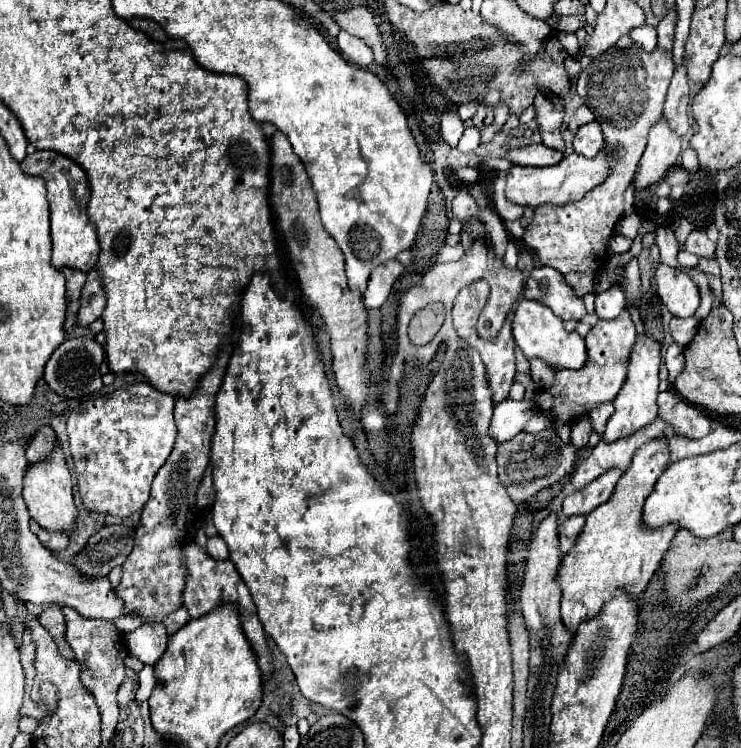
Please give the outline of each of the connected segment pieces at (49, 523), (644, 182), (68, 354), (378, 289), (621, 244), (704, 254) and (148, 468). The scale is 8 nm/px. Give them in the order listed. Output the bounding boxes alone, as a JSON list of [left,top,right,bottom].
[[23,448,79,534],[633,122,681,190],[45,336,103,398],[363,260,405,308],[607,234,633,255],[683,230,715,258],[67,382,175,518]]

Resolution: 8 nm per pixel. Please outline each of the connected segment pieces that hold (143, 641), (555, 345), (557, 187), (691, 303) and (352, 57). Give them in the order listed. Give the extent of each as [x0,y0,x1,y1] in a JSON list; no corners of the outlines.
[[127,624,167,666],[513,298,587,370],[505,148,611,206],[655,264,699,316],[337,30,373,66]]

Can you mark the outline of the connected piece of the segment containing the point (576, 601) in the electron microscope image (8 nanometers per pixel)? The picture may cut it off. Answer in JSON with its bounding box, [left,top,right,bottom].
[557,438,675,634]

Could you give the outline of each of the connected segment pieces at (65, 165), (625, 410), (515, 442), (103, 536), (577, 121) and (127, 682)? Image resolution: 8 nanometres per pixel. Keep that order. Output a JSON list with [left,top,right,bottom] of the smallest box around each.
[[21,150,99,272],[603,334,661,442],[497,428,575,502],[75,526,133,578],[569,106,595,134],[117,676,139,708]]

